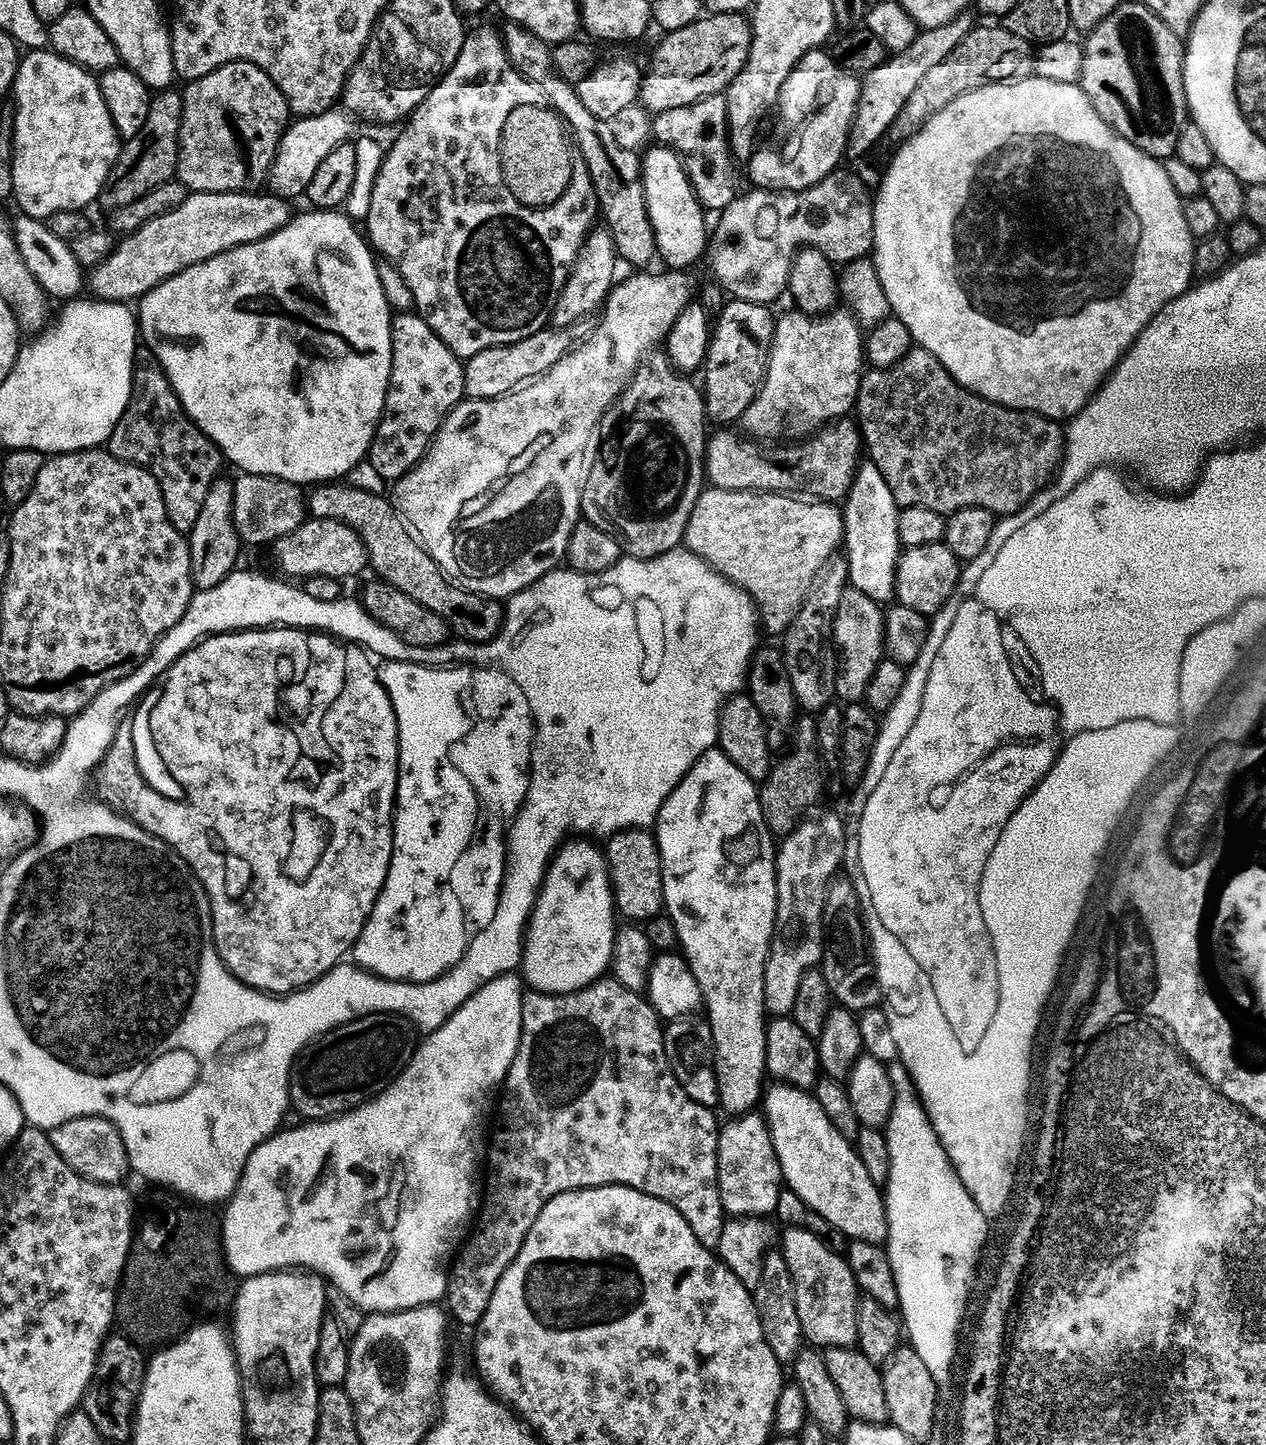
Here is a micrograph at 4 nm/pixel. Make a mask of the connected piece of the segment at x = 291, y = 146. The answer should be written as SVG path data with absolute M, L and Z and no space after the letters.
M329 110L317 116L306 116L289 123L280 143L280 150L276 153L276 160L272 164L266 181L267 187L275 195L286 201L296 202L296 199L307 193L310 182L314 182L314 174L318 174L318 166L338 150L338 146L349 143L352 137L353 117L347 111Z

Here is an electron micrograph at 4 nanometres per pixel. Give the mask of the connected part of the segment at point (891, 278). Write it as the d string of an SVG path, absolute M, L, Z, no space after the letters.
M1038 75L1031 78L1021 78L1006 84L991 84L982 90L974 90L958 102L950 102L946 110L938 115L932 116L920 127L919 132L911 140L903 143L900 153L892 160L884 181L880 184L880 193L875 193L875 214L876 214L876 244L874 249L874 263L878 270L878 278L882 278L882 286L886 290L886 298L890 298L892 316L907 326L912 335L913 341L919 347L924 348L950 373L959 384L964 385L978 396L985 396L993 400L995 404L1002 404L1005 408L1019 408L1021 412L1035 412L1037 416L1047 416L1049 420L1057 422L1067 421L1074 418L1087 406L1089 400L1104 387L1106 381L1111 377L1112 372L1124 359L1125 354L1136 345L1136 339L1150 326L1155 316L1164 311L1165 306L1174 303L1179 296L1185 296L1188 289L1193 287L1196 276L1196 237L1190 234L1190 226L1186 226L1186 214L1184 213L1185 201L1180 200L1172 180L1163 163L1155 160L1153 156L1147 156L1138 146L1126 142L1094 110L1090 98L1086 98L1083 87L1080 84L1063 84L1062 82L1050 82Z

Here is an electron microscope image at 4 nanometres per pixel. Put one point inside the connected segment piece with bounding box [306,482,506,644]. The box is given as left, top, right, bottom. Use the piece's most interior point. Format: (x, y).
(394, 552)

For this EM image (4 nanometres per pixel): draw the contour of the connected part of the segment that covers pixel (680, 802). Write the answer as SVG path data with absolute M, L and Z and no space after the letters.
M713 750L705 754L686 774L686 778L670 794L668 801L662 806L658 823L654 828L656 841L660 844L660 857L664 867L664 907L666 914L674 922L678 930L680 948L688 967L696 976L700 986L703 1005L708 1008L706 1023L712 1027L712 1045L716 1048L716 1073L720 1087L720 1108L728 1111L732 1118L739 1118L751 1113L752 1108L761 1103L766 1092L766 1073L768 1059L766 1058L766 1038L768 1037L769 1017L764 1006L764 971L768 961L768 951L772 949L772 937L776 935L776 911L778 910L778 882L776 881L776 854L778 851L774 833L769 828L764 811L760 805L760 794L757 781L752 780L737 766L722 750Z

